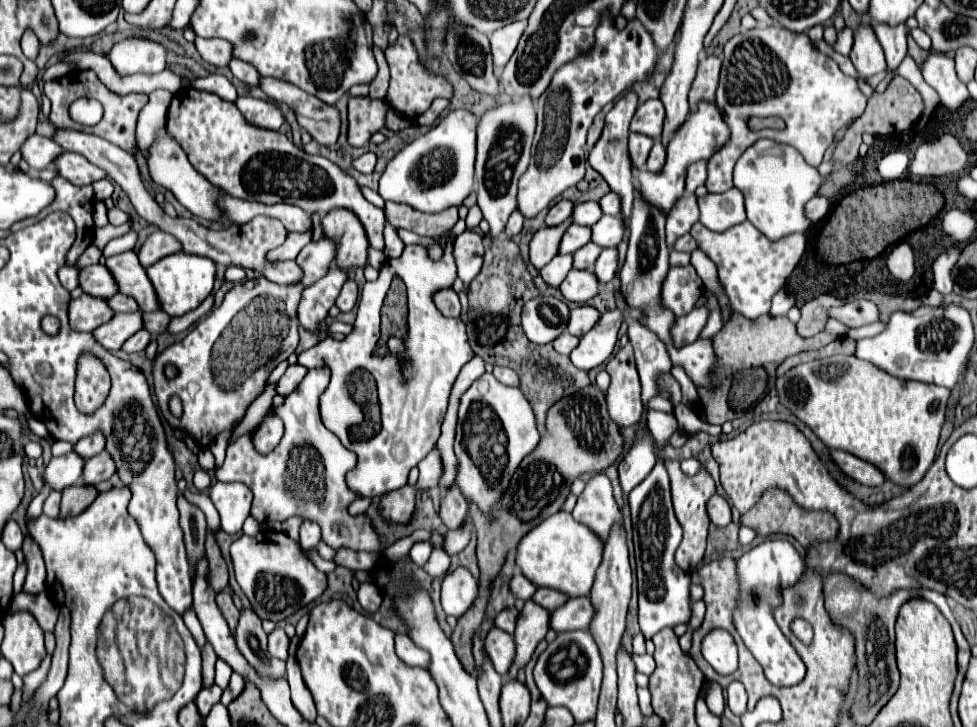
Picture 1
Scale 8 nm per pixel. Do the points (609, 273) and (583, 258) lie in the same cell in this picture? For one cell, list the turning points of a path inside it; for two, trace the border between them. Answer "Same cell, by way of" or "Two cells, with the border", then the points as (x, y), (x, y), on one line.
Two cells, with the border (593, 271), (595, 270), (597, 258), (600, 256), (600, 253), (603, 251), (603, 248)

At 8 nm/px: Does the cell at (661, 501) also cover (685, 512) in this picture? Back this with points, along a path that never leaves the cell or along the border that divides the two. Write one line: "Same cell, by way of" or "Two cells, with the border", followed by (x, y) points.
Two cells, with the border (665, 460), (665, 466), (670, 476), (671, 496), (675, 516), (678, 520), (678, 523), (680, 523), (683, 531)

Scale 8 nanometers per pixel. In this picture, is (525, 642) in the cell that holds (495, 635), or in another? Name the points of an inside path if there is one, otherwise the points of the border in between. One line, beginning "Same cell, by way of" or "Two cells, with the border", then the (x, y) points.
Two cells, with the border (507, 679), (507, 676), (509, 675), (509, 670), (512, 668), (513, 665), (513, 658), (515, 658), (516, 654), (516, 642), (514, 641), (513, 634)

